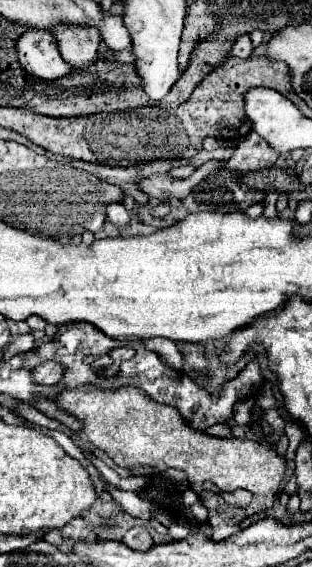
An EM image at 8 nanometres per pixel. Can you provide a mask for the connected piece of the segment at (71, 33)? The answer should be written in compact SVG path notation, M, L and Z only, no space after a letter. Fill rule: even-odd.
M58 26L58 30L52 30L52 36L56 38L62 58L72 68L90 66L96 62L100 42L98 30L86 26Z

